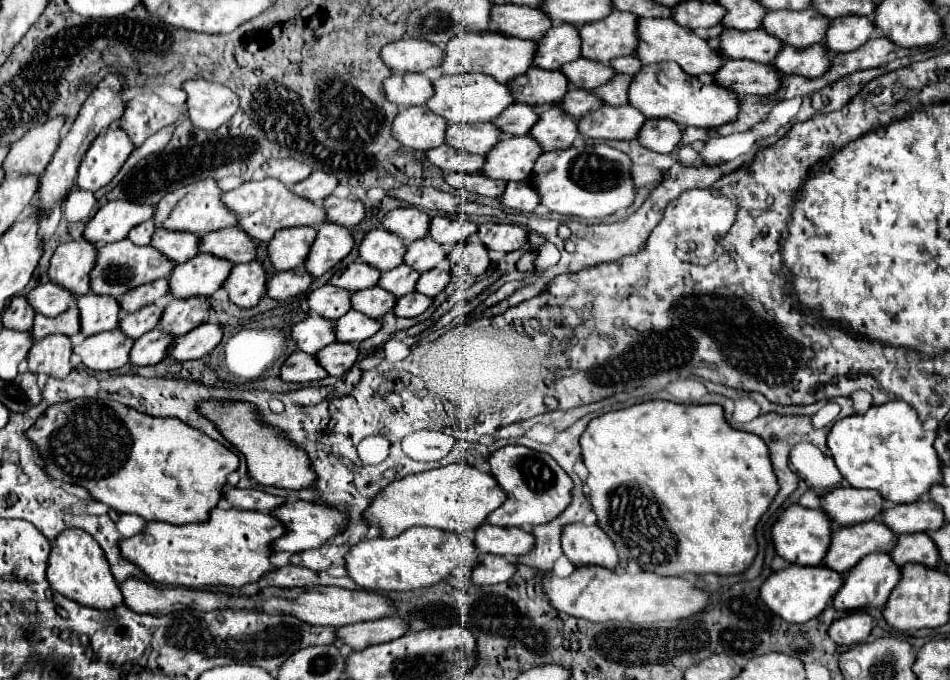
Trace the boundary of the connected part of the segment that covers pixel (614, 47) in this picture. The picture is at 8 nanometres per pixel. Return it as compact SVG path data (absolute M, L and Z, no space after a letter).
M611 12L609 16L579 28L581 56L607 64L613 58L629 56L637 48L637 18L633 14Z

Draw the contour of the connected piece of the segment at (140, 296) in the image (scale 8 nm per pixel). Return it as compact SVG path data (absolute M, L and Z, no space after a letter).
M159 278L159 280L147 282L143 286L137 286L137 288L129 290L127 294L123 294L119 298L119 306L121 306L123 314L131 314L131 312L151 304L153 300L165 296L165 294L169 294L169 282L165 278Z

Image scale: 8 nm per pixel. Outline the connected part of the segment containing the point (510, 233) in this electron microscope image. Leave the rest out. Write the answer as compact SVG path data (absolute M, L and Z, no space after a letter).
M487 222L479 226L477 240L485 244L489 250L511 252L511 250L519 250L527 242L527 230L515 224Z

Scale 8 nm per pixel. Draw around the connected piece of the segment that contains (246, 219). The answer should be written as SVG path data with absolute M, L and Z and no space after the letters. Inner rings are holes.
M263 178L259 182L253 182L253 180L243 182L239 188L225 192L221 196L221 202L237 216L237 228L241 228L255 242L269 242L273 234L281 228L311 226L311 224L323 222L325 218L325 214L321 214L321 204L295 196L285 184L273 178Z

